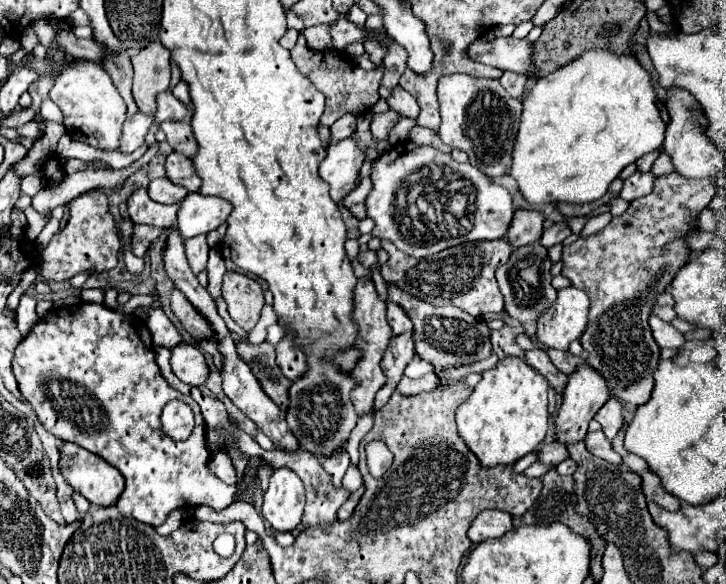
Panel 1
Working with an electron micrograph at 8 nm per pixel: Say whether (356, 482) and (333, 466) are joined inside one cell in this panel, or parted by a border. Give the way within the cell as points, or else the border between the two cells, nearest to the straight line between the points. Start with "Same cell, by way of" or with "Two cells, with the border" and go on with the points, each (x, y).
Two cells, with the border (341, 487), (342, 478), (344, 477), (346, 470), (349, 468), (349, 465), (351, 465)

